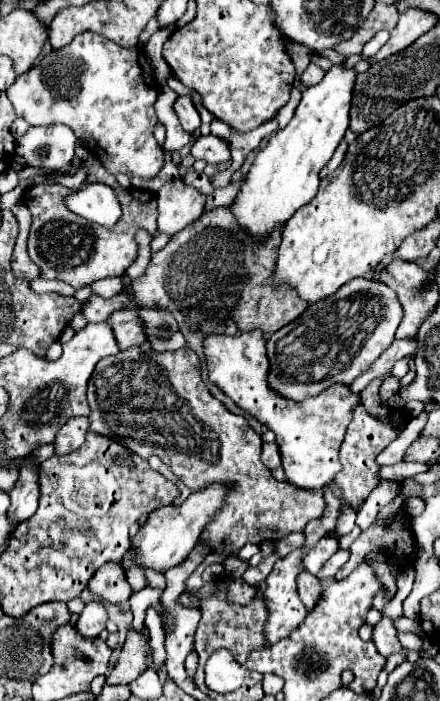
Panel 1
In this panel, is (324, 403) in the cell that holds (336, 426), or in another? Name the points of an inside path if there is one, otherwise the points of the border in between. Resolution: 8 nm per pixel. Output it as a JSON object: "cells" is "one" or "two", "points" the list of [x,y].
{"cells":"one","points":[[339,409]]}

